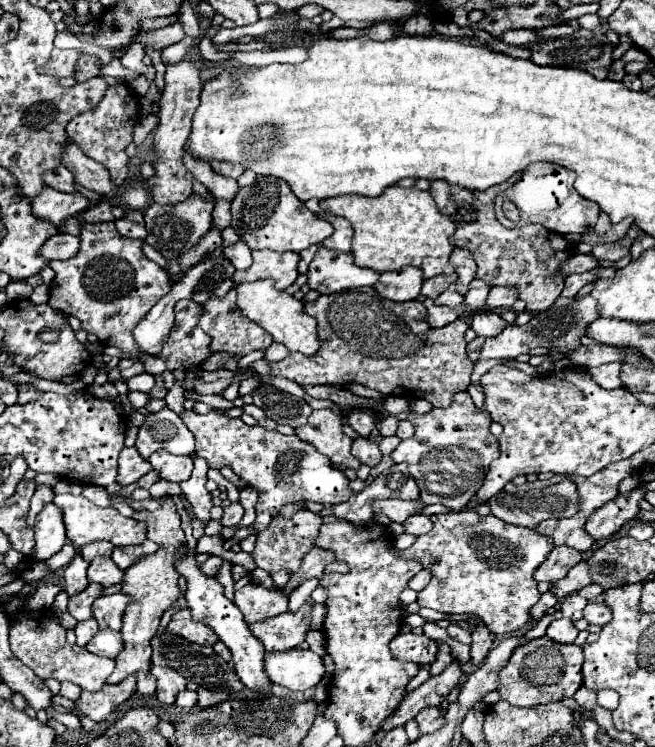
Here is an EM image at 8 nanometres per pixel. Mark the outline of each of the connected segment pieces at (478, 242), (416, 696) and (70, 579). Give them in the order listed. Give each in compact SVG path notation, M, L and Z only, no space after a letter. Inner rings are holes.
M432 181L430 195L434 197L438 211L448 215L456 223L456 233L450 243L460 249L468 249L478 265L476 279L488 285L508 285L516 287L520 299L526 301L530 313L544 311L560 297L564 287L564 277L554 275L554 271L576 253L576 245L552 233L540 225L528 225L520 229L506 229L494 217L494 197L496 191L470 191L444 181Z
M452 659L452 663L442 673L432 675L424 685L410 691L410 695L404 697L396 713L384 721L382 729L390 731L396 725L406 725L422 709L438 707L448 697L448 693L460 683L460 679L462 679L462 665L456 659Z
M76 555L64 569L64 581L66 581L66 593L68 595L76 595L80 591L84 591L84 587L88 585L86 579L86 569L88 569L88 561L82 559L80 555Z

